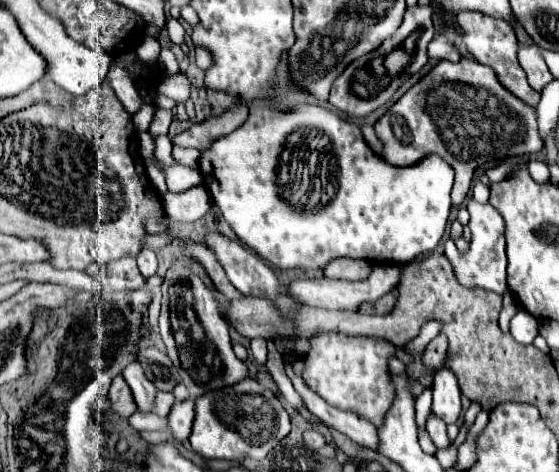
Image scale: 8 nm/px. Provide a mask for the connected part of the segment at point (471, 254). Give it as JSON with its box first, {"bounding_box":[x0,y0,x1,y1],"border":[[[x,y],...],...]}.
{"bounding_box":[445,198,507,294],"border":[[[473,198],[467,202],[469,210],[469,228],[471,228],[471,244],[467,254],[459,254],[455,242],[451,238],[445,240],[445,256],[451,260],[453,270],[463,286],[481,286],[493,290],[497,294],[507,292],[507,256],[505,256],[505,222],[501,214],[491,204],[479,204]]]}

